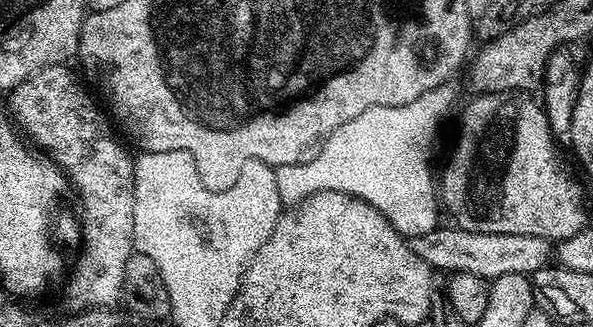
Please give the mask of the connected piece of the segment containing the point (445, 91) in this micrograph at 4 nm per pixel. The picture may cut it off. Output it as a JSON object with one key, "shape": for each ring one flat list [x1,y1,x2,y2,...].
{"shape":[[444,84,433,88,429,92,425,92,421,96,417,96,417,100,409,100,409,104,365,108,365,112,361,112,361,116,353,116,353,120,349,120,345,124,338,126,338,128,325,139,322,148,319,149,319,154,313,156,313,160,309,160,305,164,285,164,284,166,274,167,275,179,277,180,277,192,279,193,280,199,287,204,298,204,305,201,309,196,313,196,317,192,325,192,326,190,333,193,350,194,352,198,362,198,364,202,368,202,373,208,377,208,377,212,381,212,383,217,395,227,395,231,404,239,412,240,421,236,423,233,433,232,435,227,438,227,441,222,441,220,439,220,441,206,437,201,437,182,433,174,431,178,431,166,427,163,427,141,438,132,439,125,443,122,443,117,450,112,451,105,453,105,454,102,454,88,451,87,451,84]]}

